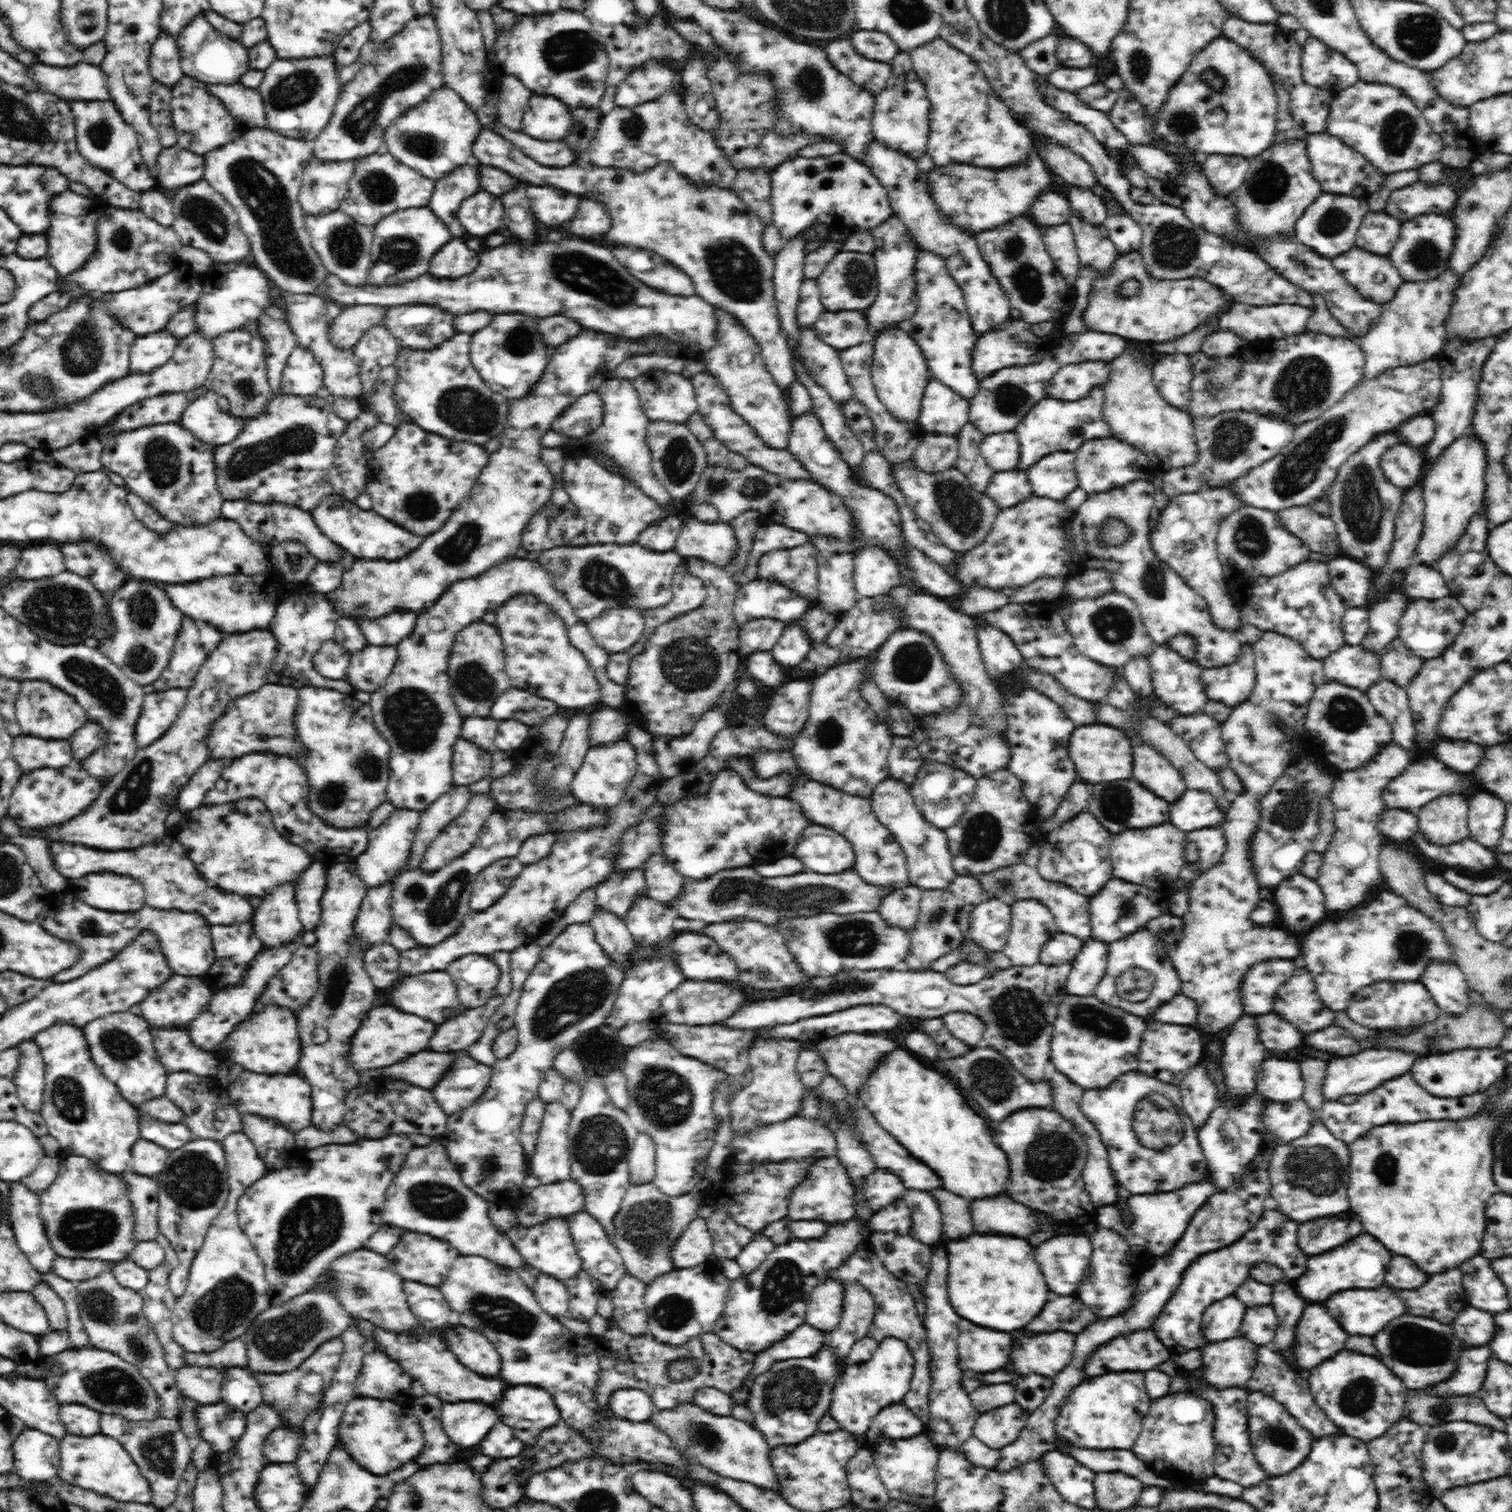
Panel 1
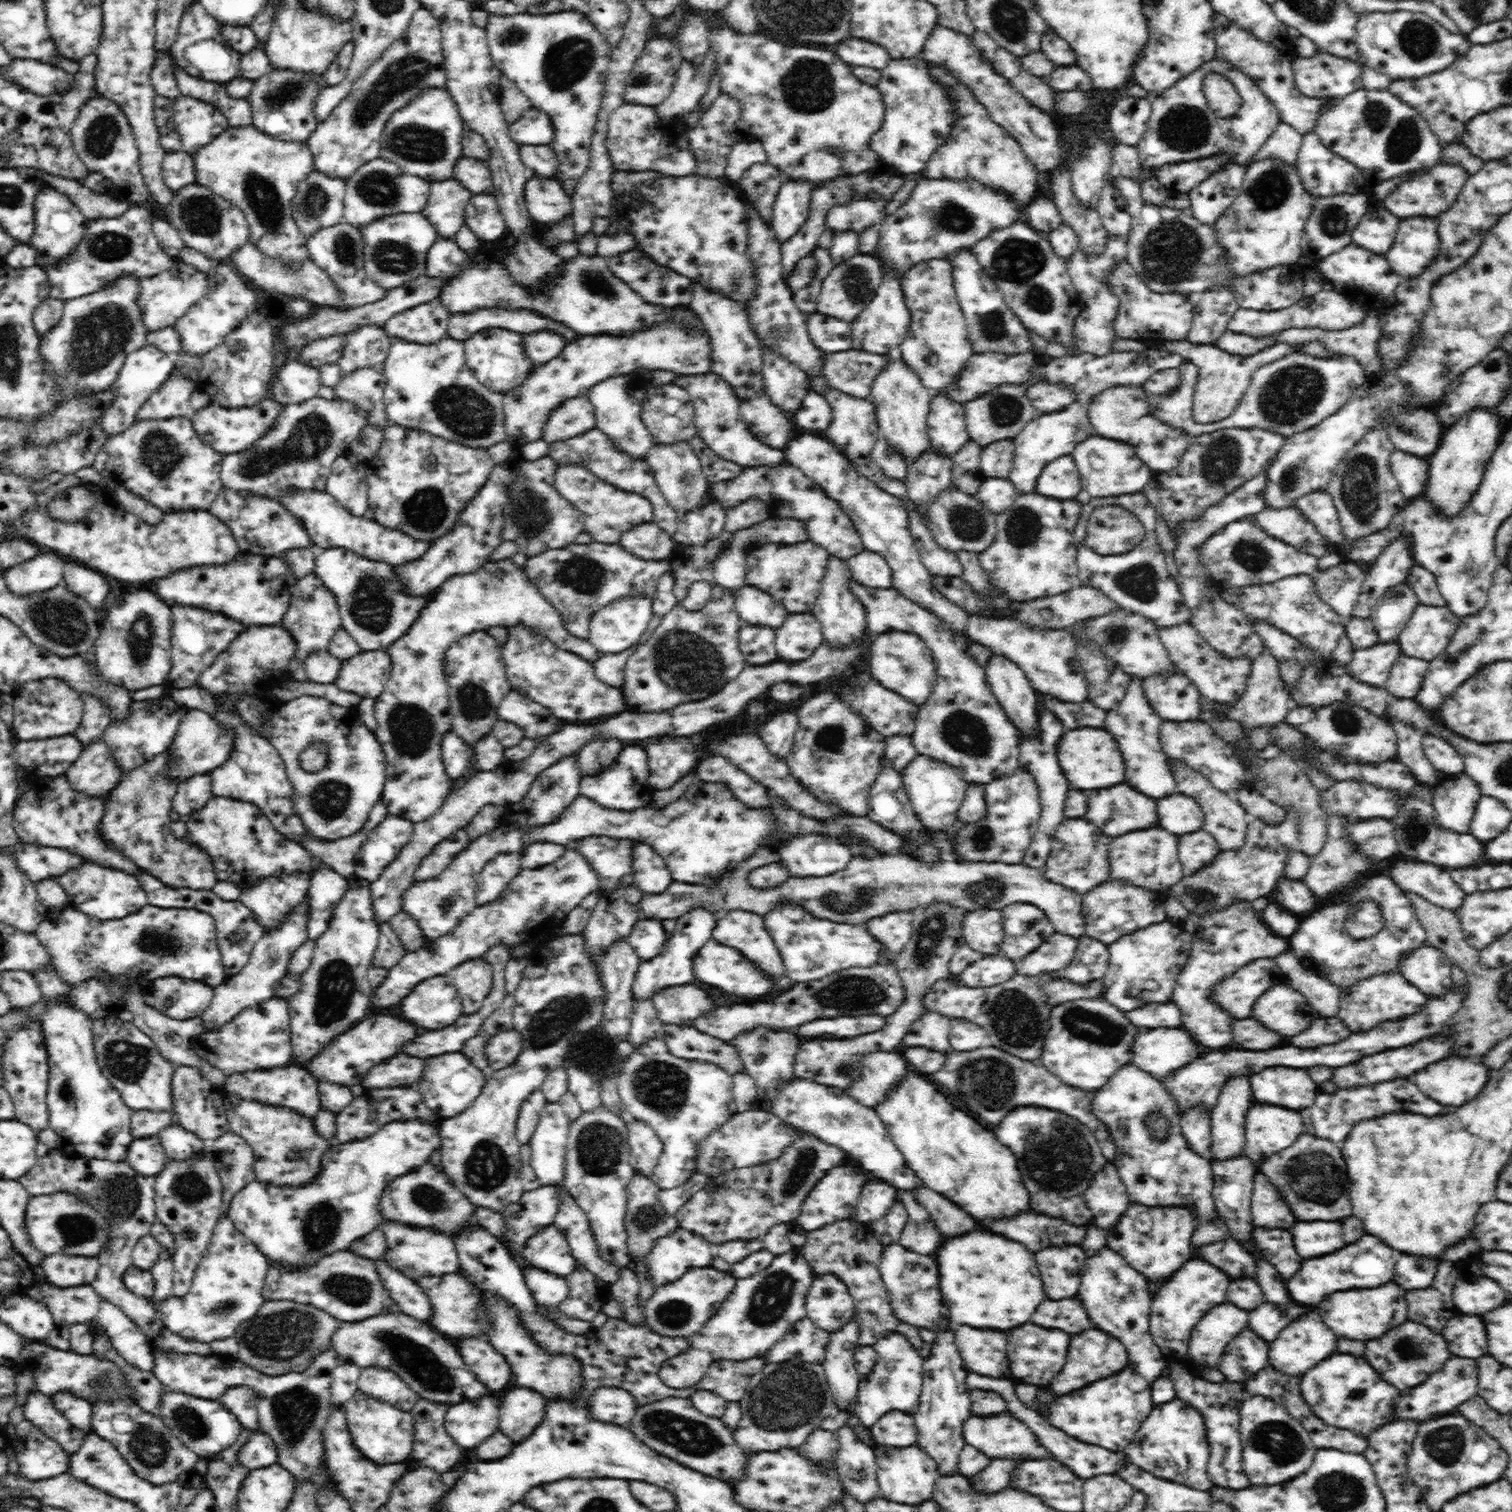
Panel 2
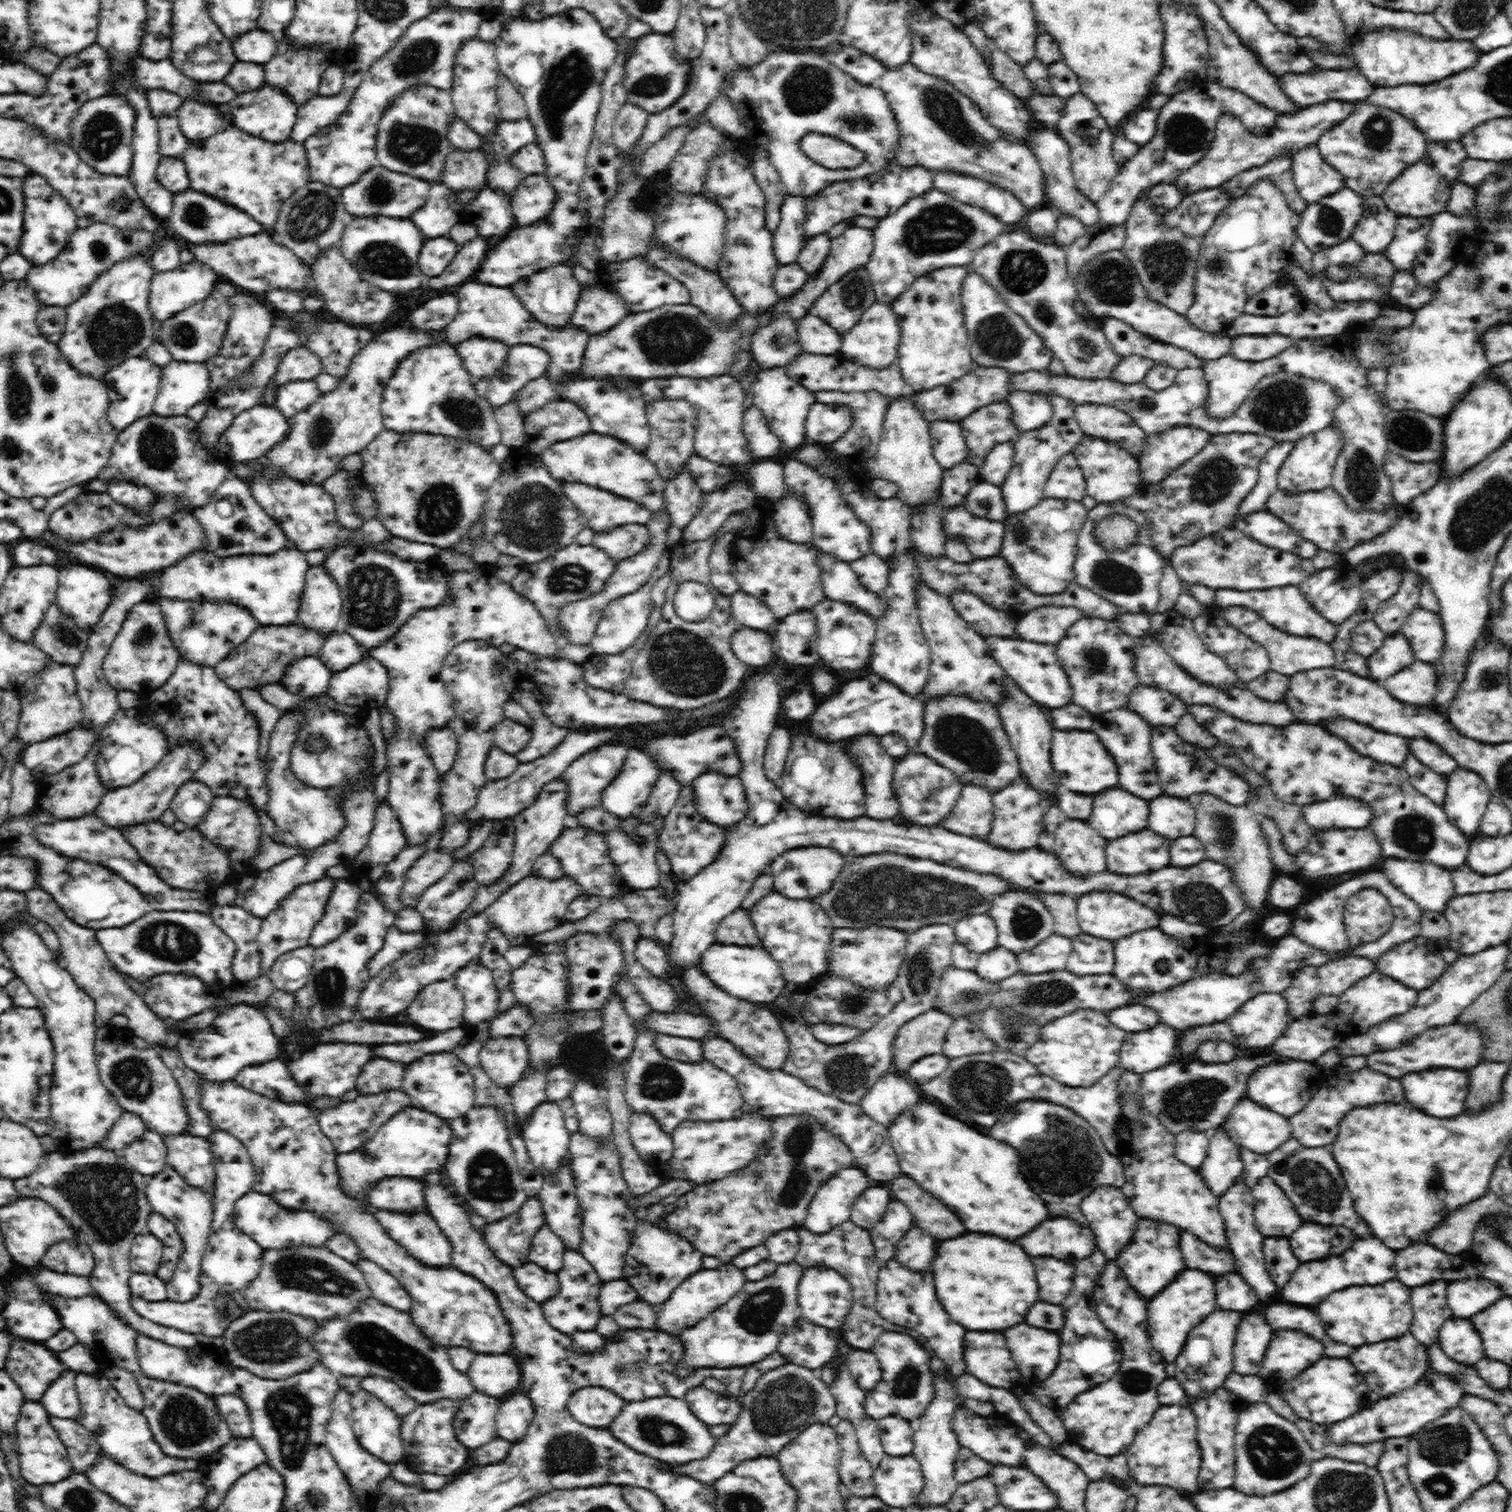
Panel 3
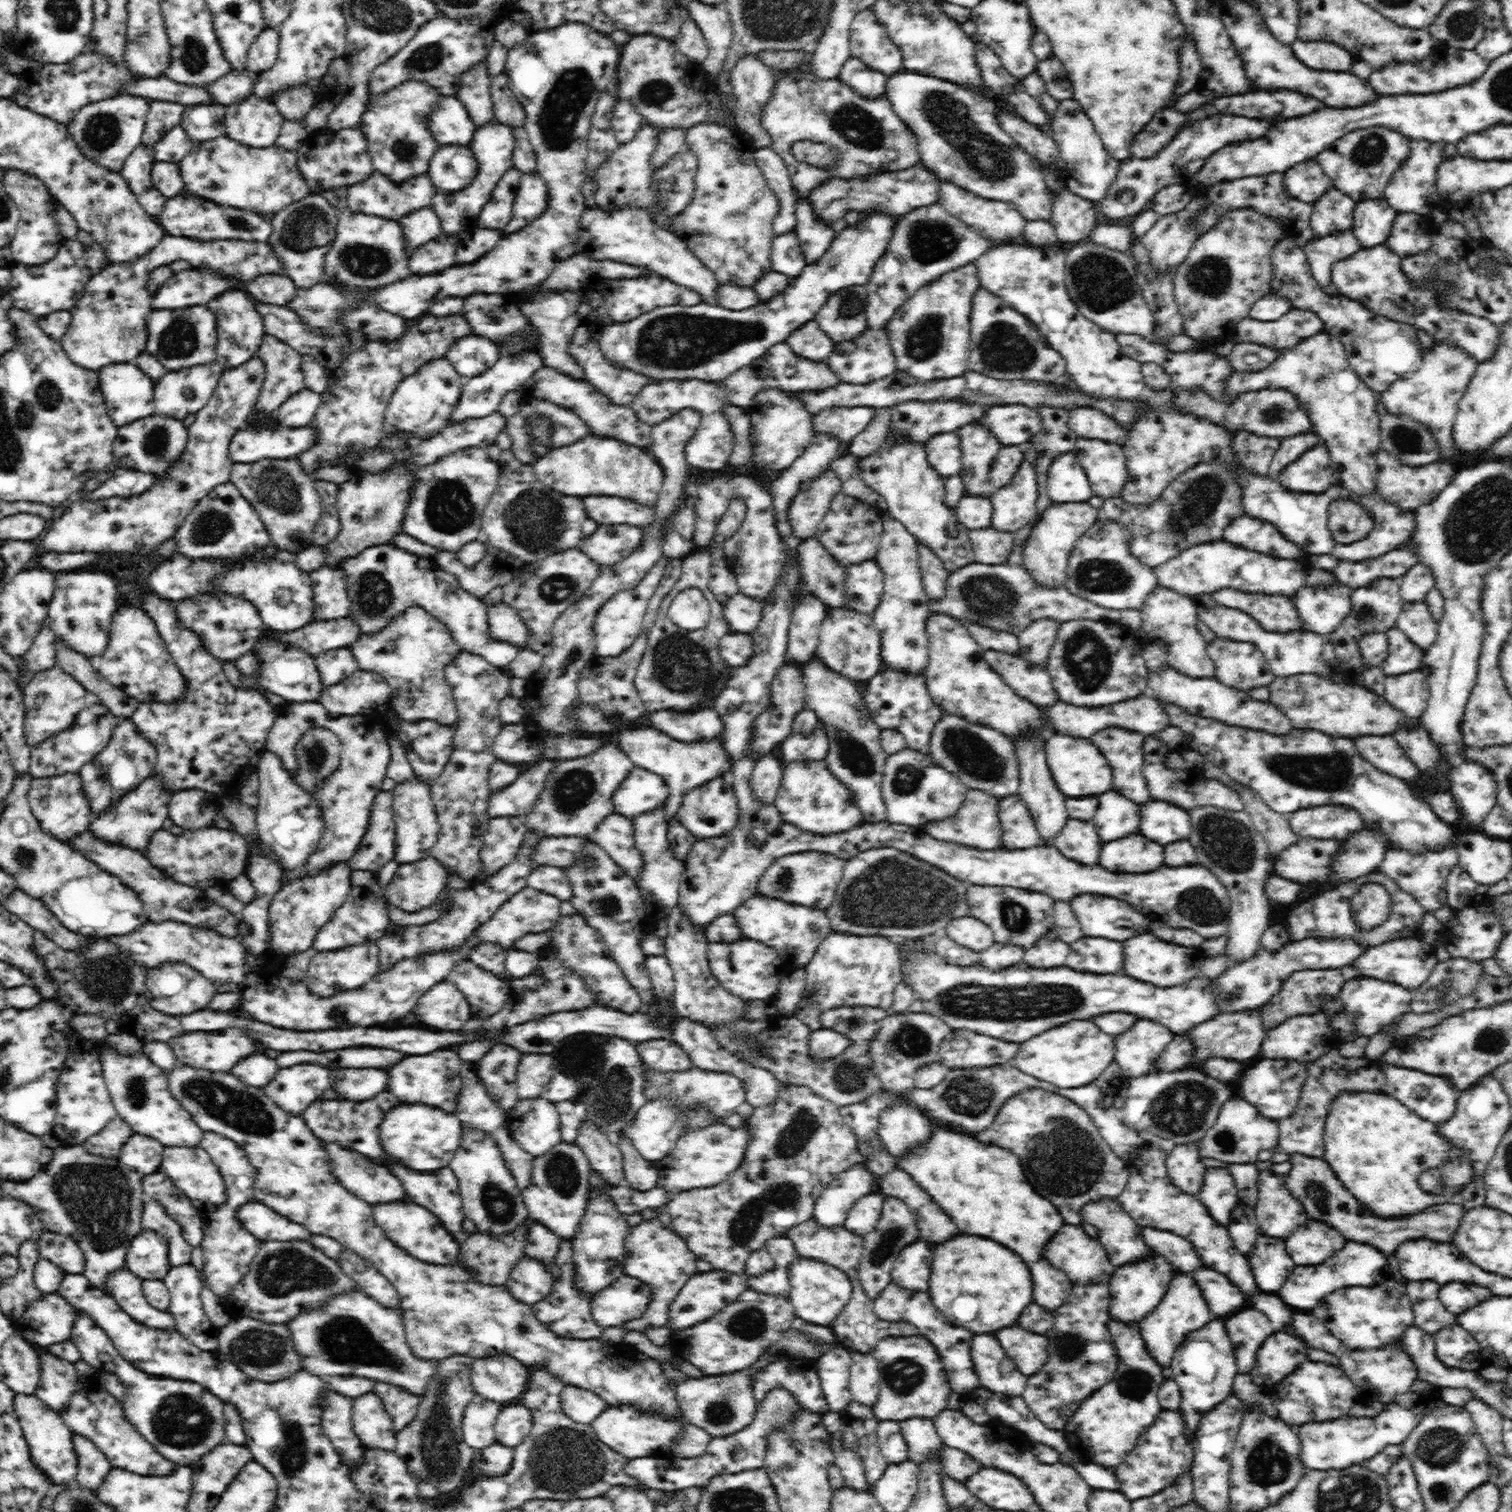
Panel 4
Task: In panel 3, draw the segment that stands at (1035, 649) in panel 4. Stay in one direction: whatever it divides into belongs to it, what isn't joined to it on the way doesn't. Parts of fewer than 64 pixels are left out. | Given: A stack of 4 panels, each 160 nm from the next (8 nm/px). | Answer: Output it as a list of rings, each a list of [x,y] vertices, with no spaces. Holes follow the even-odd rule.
[[[1044,605],[1021,616],[1015,622],[1015,632],[1025,642],[1054,646],[1063,640],[1072,623],[1082,617],[1080,609]]]

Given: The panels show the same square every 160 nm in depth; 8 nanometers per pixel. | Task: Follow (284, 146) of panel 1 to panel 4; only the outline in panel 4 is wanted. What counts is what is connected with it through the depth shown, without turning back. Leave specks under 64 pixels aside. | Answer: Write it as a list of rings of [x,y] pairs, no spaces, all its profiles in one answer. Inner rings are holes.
[[[221,135],[197,143],[185,157],[178,163],[184,190],[202,198],[212,198],[212,202],[220,202],[221,205],[273,216],[312,192],[300,175],[296,151],[284,147],[251,147]]]

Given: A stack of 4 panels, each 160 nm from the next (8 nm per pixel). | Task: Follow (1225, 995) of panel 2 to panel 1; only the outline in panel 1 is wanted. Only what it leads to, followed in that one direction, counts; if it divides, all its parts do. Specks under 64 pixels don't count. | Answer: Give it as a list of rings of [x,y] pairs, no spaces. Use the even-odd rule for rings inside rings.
[[[1268,959],[1251,966],[1240,989],[1243,1014],[1270,1013],[1276,992],[1295,974],[1293,959]]]

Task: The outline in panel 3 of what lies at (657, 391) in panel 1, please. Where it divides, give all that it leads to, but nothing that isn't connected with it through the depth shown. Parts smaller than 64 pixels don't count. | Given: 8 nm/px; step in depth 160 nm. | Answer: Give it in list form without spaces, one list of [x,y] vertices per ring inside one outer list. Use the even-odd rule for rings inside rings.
[[[661,399],[660,402],[648,403],[646,408],[651,442],[645,448],[645,455],[656,465],[664,484],[675,479],[694,455],[695,432],[698,414],[690,403],[683,399]]]

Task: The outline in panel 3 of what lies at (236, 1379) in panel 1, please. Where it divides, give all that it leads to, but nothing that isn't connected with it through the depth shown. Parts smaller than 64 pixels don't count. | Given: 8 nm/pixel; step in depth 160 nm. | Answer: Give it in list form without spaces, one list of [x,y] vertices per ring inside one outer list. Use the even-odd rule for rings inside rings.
[[[234,1394],[221,1395],[215,1398],[218,1414],[228,1425],[232,1436],[250,1438],[252,1436],[252,1423],[246,1404]]]

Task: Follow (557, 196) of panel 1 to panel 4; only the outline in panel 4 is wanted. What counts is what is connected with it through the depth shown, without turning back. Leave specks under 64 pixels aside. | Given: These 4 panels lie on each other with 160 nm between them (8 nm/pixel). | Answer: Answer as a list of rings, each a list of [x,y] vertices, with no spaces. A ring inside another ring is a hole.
[[[524,173],[517,186],[513,215],[501,232],[510,234],[522,230],[528,222],[538,218],[548,206],[549,192],[544,179],[534,173]]]

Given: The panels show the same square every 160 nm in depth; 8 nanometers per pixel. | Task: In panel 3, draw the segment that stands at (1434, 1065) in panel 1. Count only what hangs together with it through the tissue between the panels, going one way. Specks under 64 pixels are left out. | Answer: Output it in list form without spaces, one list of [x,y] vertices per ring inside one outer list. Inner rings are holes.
[[[1452,1067],[1432,1068],[1418,1074],[1408,1074],[1408,1078],[1400,1078],[1400,1082],[1404,1082],[1404,1090],[1408,1090],[1412,1108],[1424,1114],[1450,1119],[1456,1118],[1456,1115],[1464,1111],[1464,1100],[1467,1098],[1468,1082],[1470,1082],[1468,1071],[1460,1071]]]

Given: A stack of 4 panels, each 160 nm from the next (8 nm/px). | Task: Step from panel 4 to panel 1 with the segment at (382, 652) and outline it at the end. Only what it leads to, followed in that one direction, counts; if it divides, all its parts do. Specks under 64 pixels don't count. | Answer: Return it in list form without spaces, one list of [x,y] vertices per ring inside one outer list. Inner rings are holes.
[[[516,556],[504,558],[503,562],[486,572],[482,572],[476,578],[454,582],[436,600],[435,604],[428,606],[428,609],[424,610],[424,614],[421,613],[417,616],[417,623],[412,634],[395,645],[398,656],[390,676],[388,676],[384,686],[371,693],[369,705],[372,709],[374,722],[376,722],[376,729],[390,745],[387,801],[392,803],[394,808],[415,810],[421,813],[433,802],[436,802],[440,796],[452,790],[455,785],[452,776],[452,744],[461,736],[463,720],[460,718],[459,710],[452,700],[451,682],[447,673],[448,651],[451,649],[454,637],[464,627],[467,627],[470,623],[482,621],[482,617],[488,610],[495,613],[495,610],[502,606],[504,602],[518,595],[536,595],[540,598],[540,601],[544,601],[546,605],[550,606],[550,609],[564,622],[568,638],[573,646],[582,651],[582,654],[588,659],[590,668],[602,687],[602,705],[613,709],[622,707],[625,695],[624,686],[613,683],[606,677],[606,666],[610,652],[596,645],[588,630],[588,625],[574,615],[574,611],[572,611],[570,603],[564,599],[564,595],[558,593],[558,590],[552,587],[550,573],[546,572],[546,568],[540,566],[537,560],[521,559]]]

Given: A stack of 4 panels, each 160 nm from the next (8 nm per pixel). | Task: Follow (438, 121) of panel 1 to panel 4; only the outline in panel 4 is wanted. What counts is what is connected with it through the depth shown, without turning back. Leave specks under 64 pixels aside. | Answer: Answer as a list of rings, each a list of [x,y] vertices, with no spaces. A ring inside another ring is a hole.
[[[408,80],[381,94],[369,94],[359,128],[367,138],[375,171],[400,181],[428,172],[432,154],[441,144],[426,129],[424,116],[430,114],[441,96],[437,88],[418,80]]]

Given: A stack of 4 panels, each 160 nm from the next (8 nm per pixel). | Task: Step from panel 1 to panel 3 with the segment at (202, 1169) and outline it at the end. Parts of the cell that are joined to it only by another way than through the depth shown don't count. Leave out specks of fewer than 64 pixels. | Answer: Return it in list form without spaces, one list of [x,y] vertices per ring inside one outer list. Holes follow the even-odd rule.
[[[170,1166],[150,1177],[145,1190],[148,1202],[153,1206],[153,1212],[161,1214],[173,1225],[177,1234],[183,1240],[183,1253],[180,1255],[177,1267],[172,1272],[172,1278],[167,1284],[167,1300],[172,1303],[187,1303],[199,1295],[201,1289],[201,1262],[204,1250],[207,1249],[208,1236],[211,1234],[212,1198],[202,1189],[188,1185],[184,1178]]]

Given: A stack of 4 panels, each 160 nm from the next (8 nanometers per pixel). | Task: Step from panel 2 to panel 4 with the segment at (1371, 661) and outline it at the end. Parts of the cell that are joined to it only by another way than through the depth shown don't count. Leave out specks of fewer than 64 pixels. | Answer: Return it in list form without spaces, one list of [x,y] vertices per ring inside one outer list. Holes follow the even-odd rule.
[[[1396,626],[1385,632],[1388,638],[1389,651],[1381,664],[1384,675],[1396,676],[1419,669],[1424,650],[1411,642]]]

